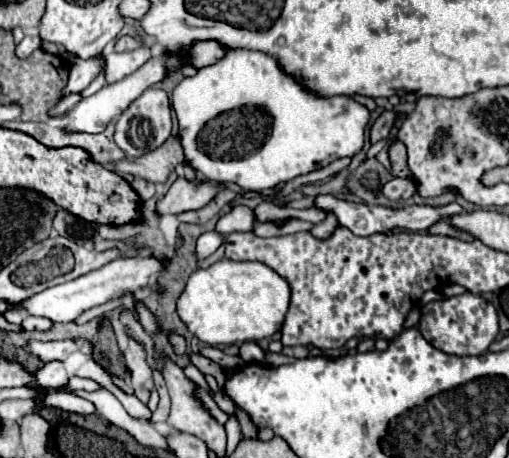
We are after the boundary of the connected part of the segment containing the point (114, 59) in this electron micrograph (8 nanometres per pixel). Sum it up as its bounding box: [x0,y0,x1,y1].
[102,44,150,84]

